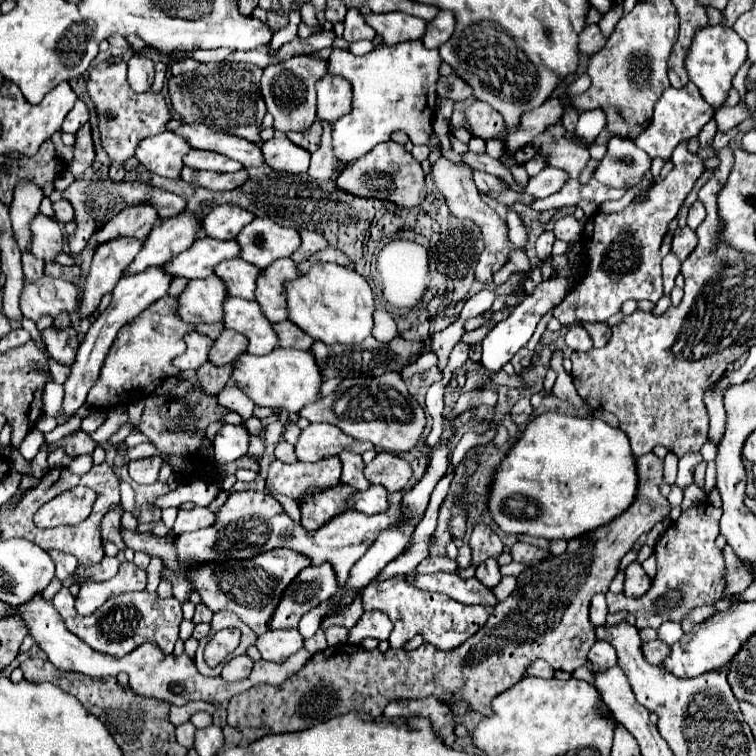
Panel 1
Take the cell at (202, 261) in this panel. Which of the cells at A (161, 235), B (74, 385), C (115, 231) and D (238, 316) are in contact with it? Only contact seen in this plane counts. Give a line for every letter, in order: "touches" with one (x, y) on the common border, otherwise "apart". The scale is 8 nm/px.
A: touches (179, 252)
B: touches (167, 272)
C: apart
D: apart

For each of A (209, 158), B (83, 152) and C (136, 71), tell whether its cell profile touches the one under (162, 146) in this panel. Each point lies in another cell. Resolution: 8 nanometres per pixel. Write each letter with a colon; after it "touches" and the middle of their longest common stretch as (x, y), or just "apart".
A: touches (184, 155)
B: apart
C: apart

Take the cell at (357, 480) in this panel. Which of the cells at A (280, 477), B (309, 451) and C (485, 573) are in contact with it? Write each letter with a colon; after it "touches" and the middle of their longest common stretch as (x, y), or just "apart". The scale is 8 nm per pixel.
A: touches (341, 468)
B: touches (349, 450)
C: apart

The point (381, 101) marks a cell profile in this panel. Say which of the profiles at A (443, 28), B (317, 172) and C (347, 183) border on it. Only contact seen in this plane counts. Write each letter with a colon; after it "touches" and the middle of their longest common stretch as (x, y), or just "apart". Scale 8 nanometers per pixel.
A: touches (427, 48)
B: touches (332, 149)
C: touches (365, 154)

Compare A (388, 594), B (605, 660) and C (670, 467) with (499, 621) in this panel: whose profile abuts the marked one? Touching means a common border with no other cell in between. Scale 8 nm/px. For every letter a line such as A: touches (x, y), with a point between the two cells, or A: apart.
A: touches (461, 642)
B: touches (588, 651)
C: touches (662, 470)

